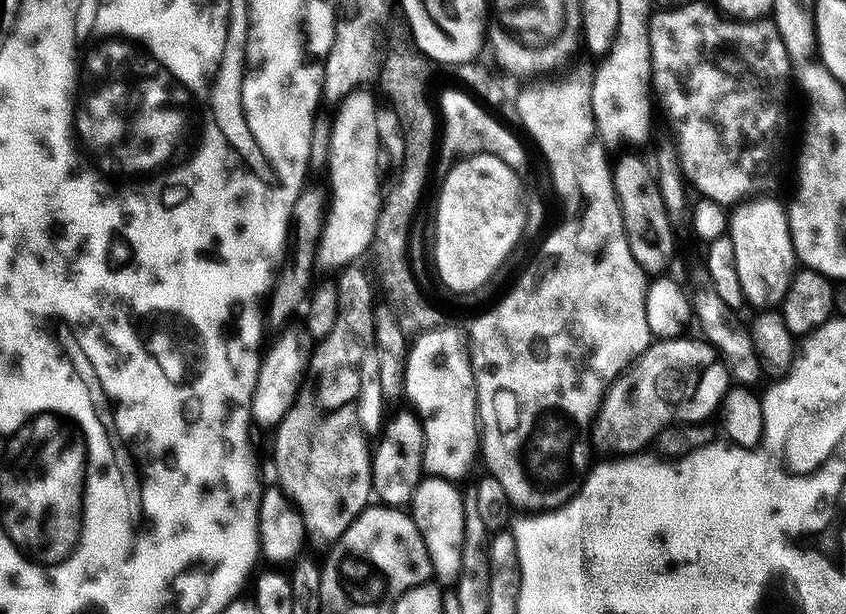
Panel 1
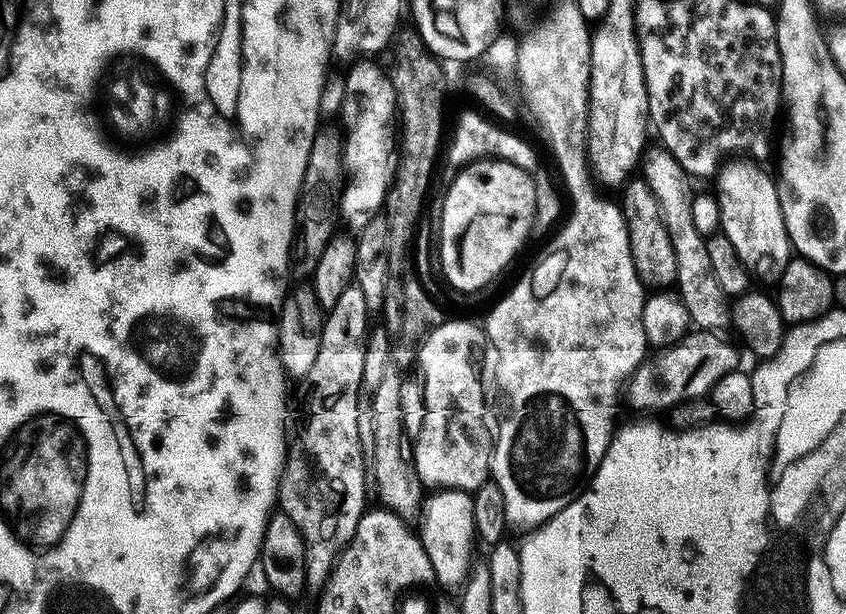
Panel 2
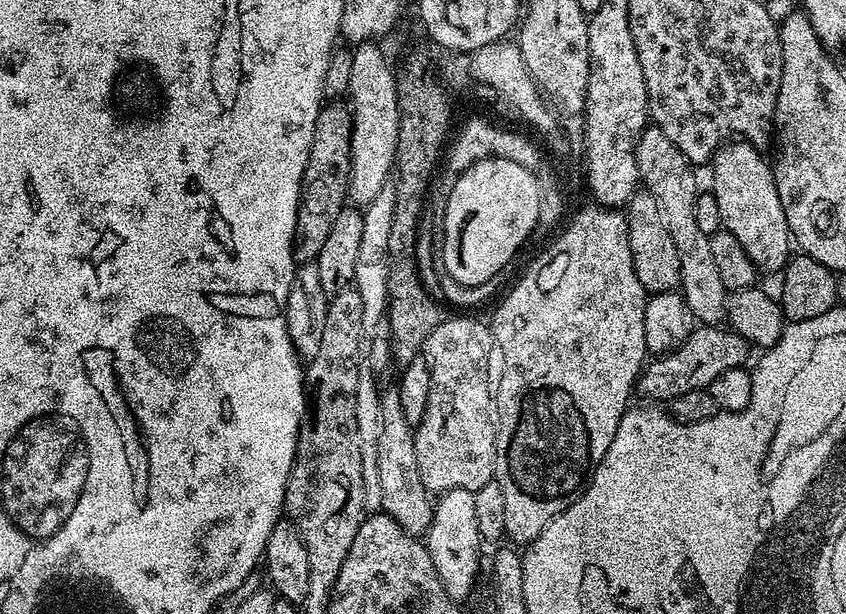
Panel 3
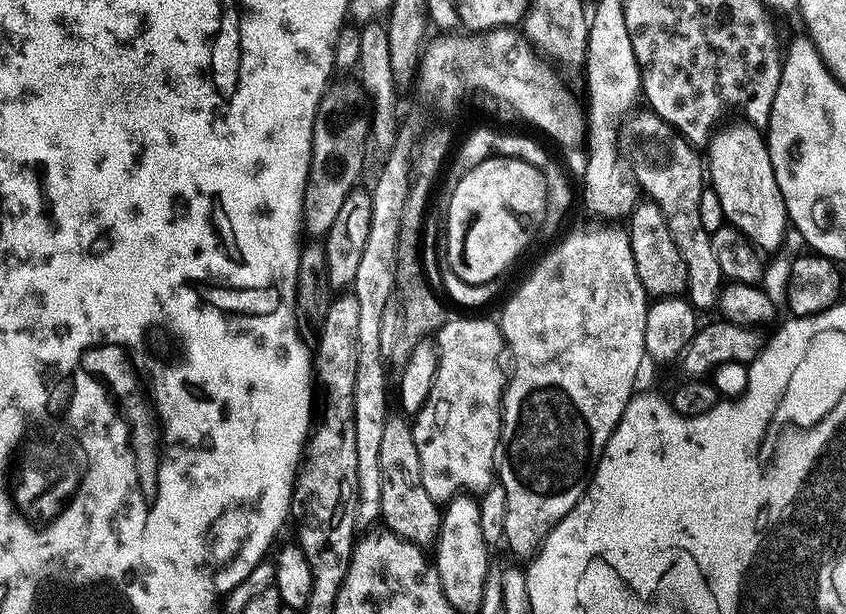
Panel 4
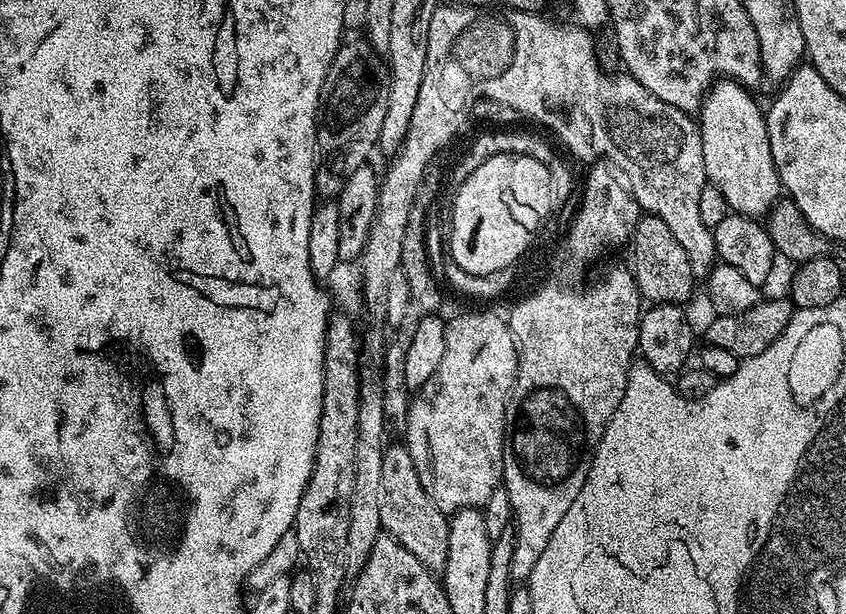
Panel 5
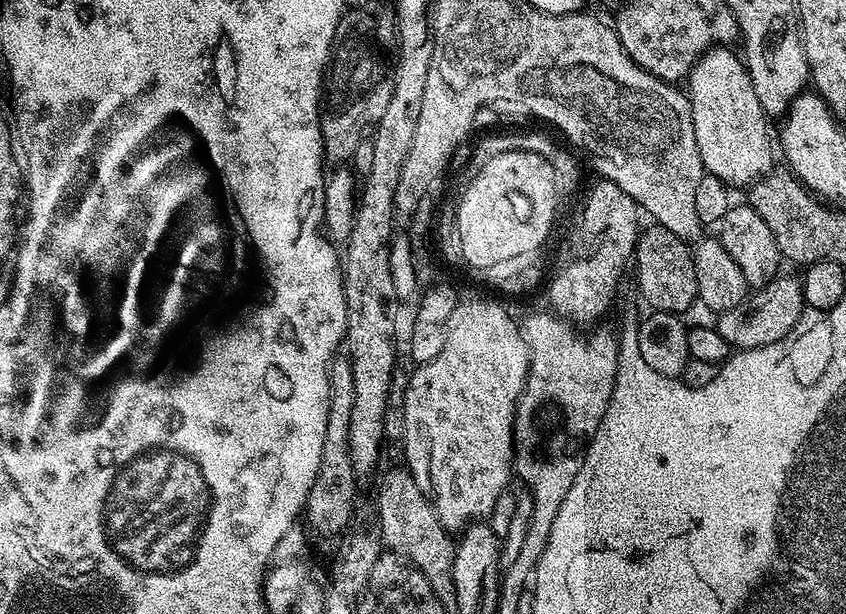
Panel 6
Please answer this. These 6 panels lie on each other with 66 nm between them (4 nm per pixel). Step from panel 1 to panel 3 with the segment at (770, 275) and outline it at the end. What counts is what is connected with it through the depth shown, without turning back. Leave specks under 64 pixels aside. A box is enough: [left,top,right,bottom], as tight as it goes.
[710,138,790,273]

